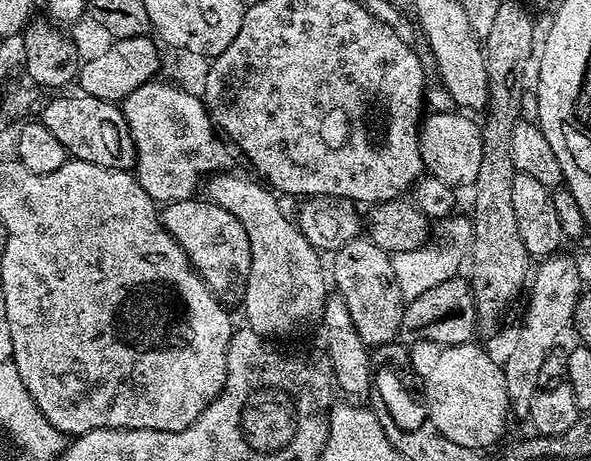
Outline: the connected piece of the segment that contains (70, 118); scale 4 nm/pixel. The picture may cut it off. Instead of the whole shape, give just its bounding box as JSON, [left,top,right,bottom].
[38,92,136,171]

